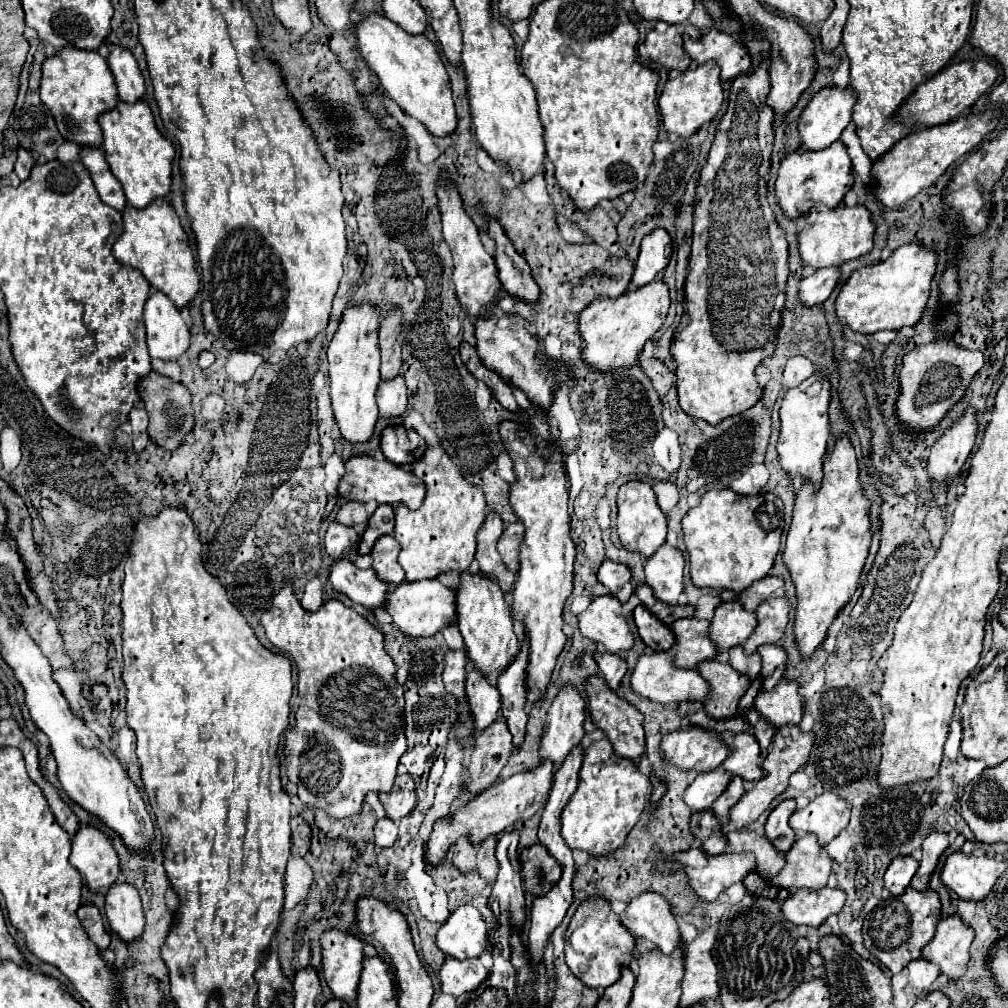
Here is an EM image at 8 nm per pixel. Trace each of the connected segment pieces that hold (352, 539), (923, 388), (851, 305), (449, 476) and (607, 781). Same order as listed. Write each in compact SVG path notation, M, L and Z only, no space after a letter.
M332 522L326 530L326 538L324 538L324 548L328 552L330 558L342 558L344 550L350 548L352 544L358 542L358 534L354 528Z
M936 340L922 344L904 356L900 370L900 398L896 402L896 414L910 432L932 430L944 414L964 396L974 374L984 366L982 352L956 348L954 342Z
M910 242L896 248L888 260L854 270L836 300L836 314L840 324L848 324L854 332L860 334L914 326L922 318L922 312L928 304L936 264L938 254L934 248Z
M428 446L426 454L412 464L412 472L426 482L426 498L418 510L394 506L396 528L394 538L402 550L398 556L400 566L406 570L406 580L416 582L436 578L442 572L466 572L476 554L476 534L486 520L486 500L480 488L464 480L462 472L454 466L444 448Z
M606 738L594 742L584 752L578 788L562 810L562 838L572 850L586 850L592 856L612 854L626 842L630 830L646 808L648 790L650 780L632 760L616 756Z

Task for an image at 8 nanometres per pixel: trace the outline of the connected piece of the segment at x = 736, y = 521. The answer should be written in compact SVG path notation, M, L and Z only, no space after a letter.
M732 488L710 490L702 496L702 502L696 508L688 510L688 514L682 518L682 530L690 554L692 582L698 588L728 588L734 592L742 592L752 582L762 580L774 564L784 530L784 504L774 494L740 496Z

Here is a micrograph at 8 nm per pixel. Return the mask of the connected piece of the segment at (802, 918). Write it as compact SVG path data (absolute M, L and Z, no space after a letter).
M820 888L816 892L796 890L782 906L786 920L794 924L820 926L830 914L838 914L846 902L846 894L840 888Z

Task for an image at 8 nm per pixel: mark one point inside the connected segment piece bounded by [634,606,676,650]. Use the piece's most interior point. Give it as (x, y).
(656, 634)

